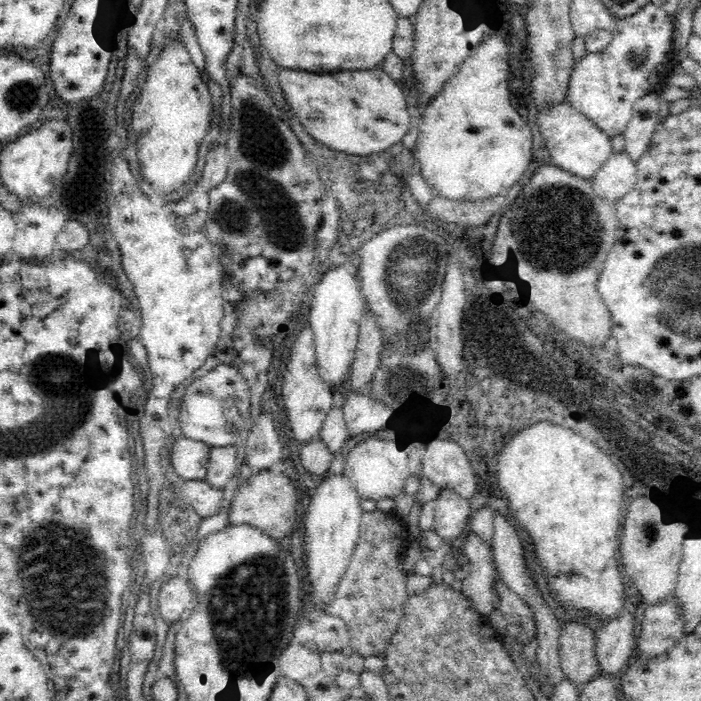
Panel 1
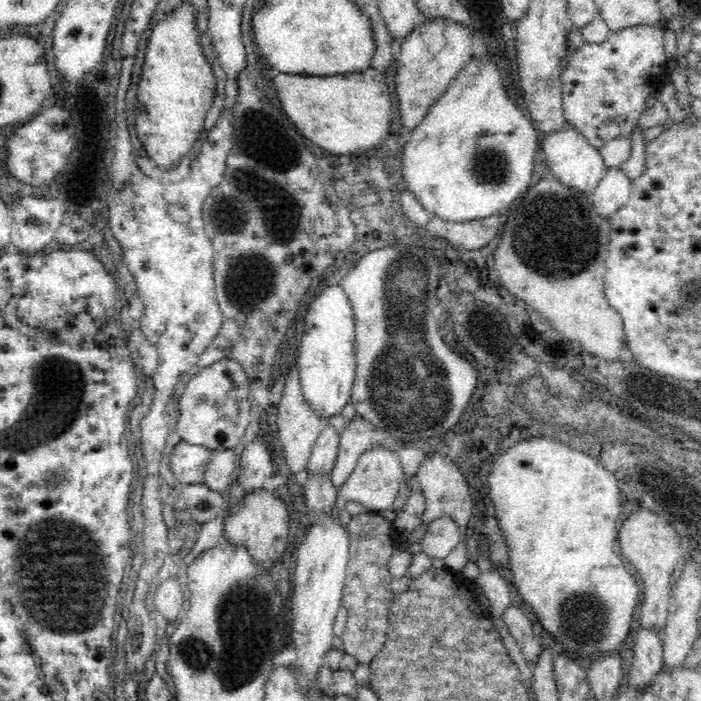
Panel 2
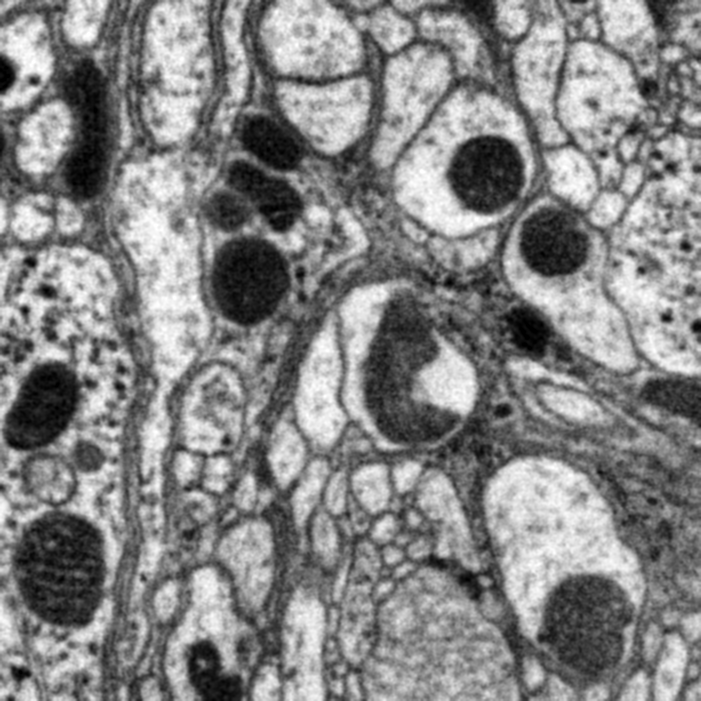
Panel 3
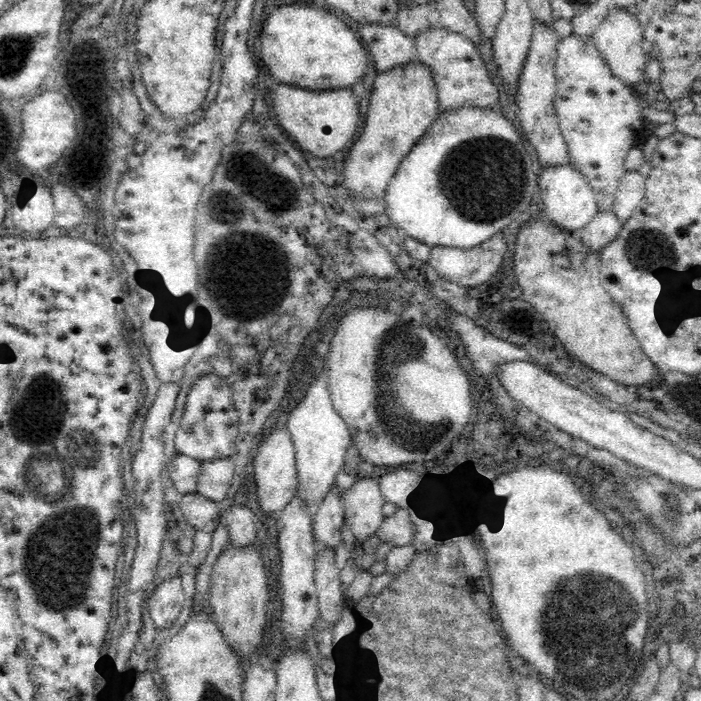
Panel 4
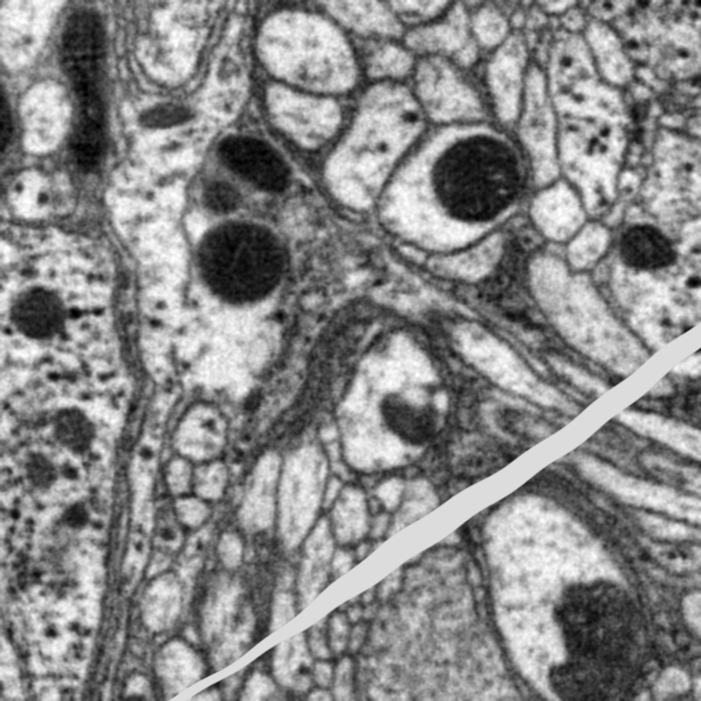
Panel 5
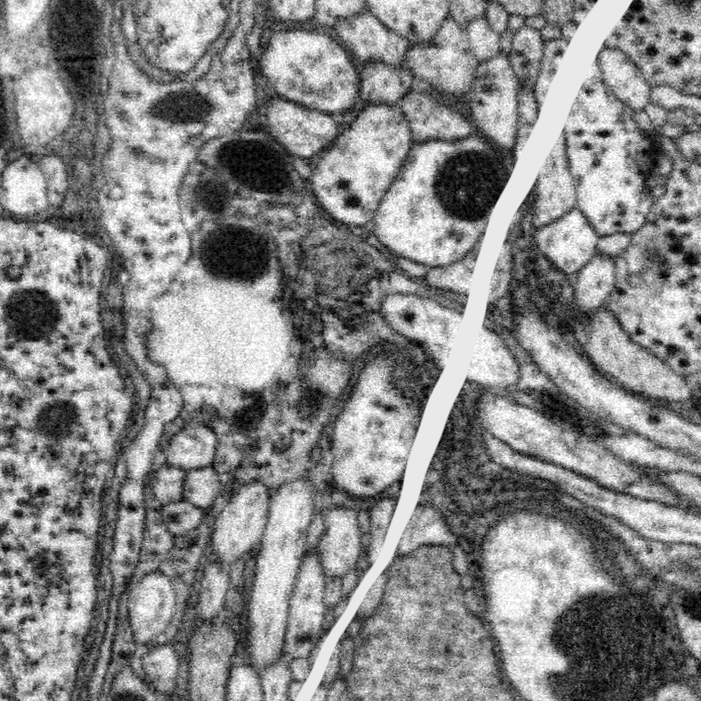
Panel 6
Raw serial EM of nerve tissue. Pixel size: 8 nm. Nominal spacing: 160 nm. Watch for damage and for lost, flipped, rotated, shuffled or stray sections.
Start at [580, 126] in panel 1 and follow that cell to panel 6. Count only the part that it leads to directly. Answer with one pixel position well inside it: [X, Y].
[569, 243]

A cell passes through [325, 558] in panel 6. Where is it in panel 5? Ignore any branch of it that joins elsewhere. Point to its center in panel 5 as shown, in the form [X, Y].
[350, 518]

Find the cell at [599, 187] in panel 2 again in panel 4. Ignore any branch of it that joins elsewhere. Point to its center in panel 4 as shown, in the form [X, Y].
[606, 226]

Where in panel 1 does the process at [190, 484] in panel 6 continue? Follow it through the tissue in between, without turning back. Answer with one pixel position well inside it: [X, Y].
[224, 462]

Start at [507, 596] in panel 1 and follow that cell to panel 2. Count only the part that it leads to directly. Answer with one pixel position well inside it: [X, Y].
[519, 624]

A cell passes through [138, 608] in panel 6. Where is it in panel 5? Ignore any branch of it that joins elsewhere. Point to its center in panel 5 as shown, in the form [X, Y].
[161, 605]

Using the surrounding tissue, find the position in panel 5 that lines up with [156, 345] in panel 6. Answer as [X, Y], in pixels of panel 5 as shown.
[161, 344]

